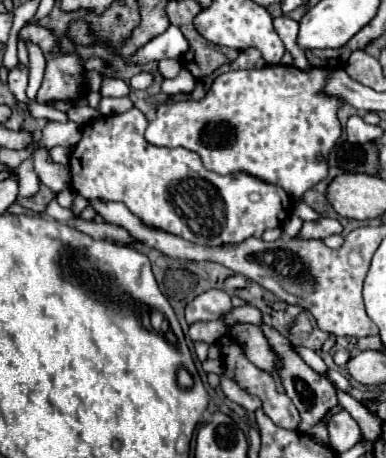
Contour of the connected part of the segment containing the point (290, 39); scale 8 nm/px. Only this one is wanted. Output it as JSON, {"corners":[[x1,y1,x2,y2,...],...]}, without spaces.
{"corners":[[278,17,278,19,274,19,274,29,276,29,278,37,284,41,286,49,288,49,288,51,292,53,292,57,298,61,298,63,294,63,294,67,300,69,300,71,310,71,312,65,310,65,310,61,306,59,304,51,302,51,302,49,298,47,298,43,296,43,298,23,292,21,292,19,288,19,288,17]]}

